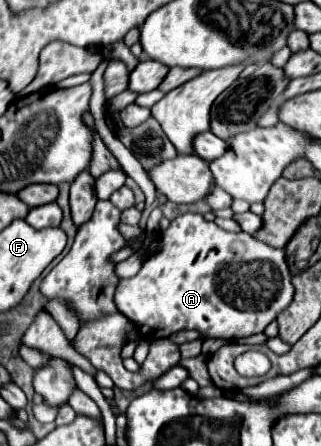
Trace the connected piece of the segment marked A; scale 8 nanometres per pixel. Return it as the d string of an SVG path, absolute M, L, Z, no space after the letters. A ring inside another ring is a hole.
M184 213L160 233L158 253L144 261L140 273L132 279L120 281L120 287L116 287L114 293L114 303L122 315L136 323L136 329L144 339L164 339L182 329L194 329L204 337L242 339L262 333L276 315L290 305L294 297L290 277L292 273L284 249L270 247L246 231L224 231L198 213Z

